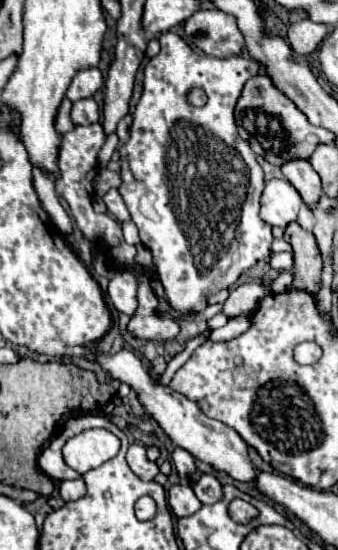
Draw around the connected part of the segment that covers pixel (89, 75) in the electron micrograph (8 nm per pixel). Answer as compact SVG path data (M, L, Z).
M88 68L88 70L82 70L74 76L70 88L68 88L68 98L72 102L76 100L82 100L82 98L90 98L94 96L94 92L102 86L102 74L98 68Z

